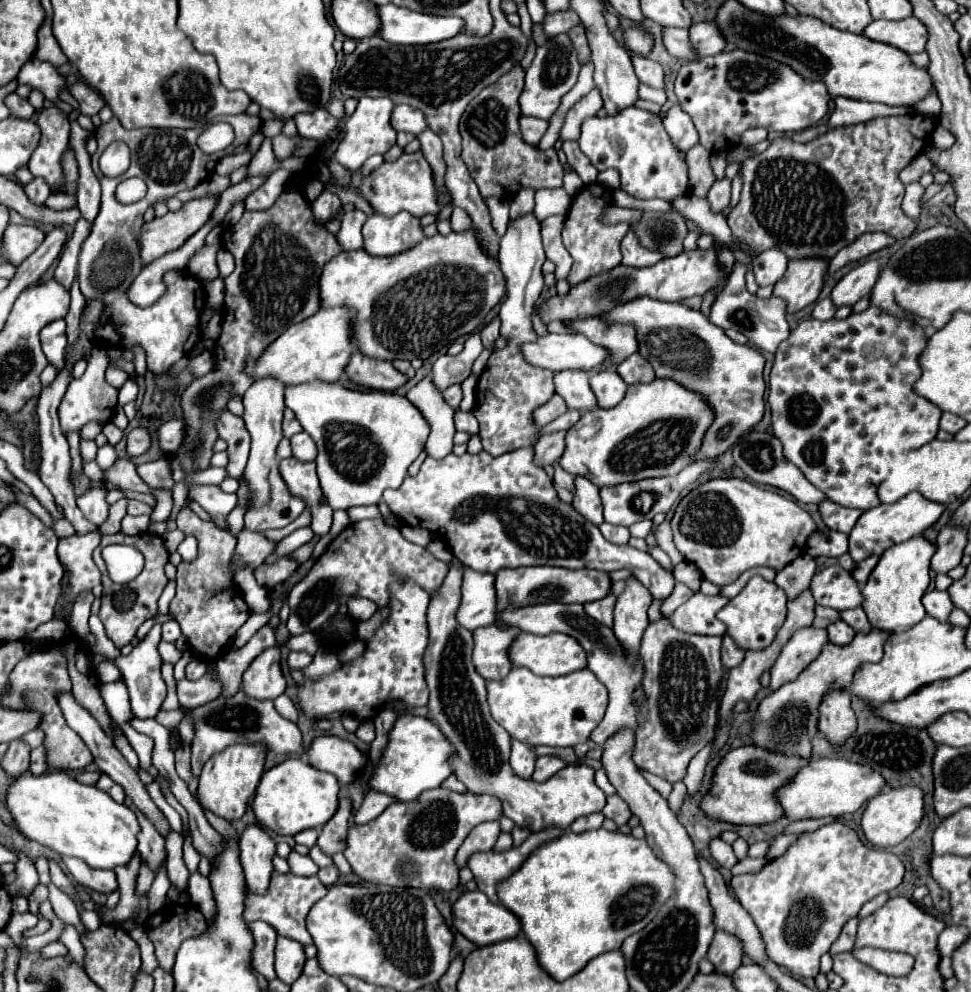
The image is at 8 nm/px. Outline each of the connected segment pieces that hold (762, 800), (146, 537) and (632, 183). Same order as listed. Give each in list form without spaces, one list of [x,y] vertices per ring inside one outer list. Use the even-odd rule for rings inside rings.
[[[742,746],[730,750],[714,770],[712,786],[702,798],[700,808],[712,820],[722,820],[730,824],[768,824],[780,818],[780,808],[772,800],[772,792],[792,776],[792,770],[800,768],[800,760],[784,760],[782,756],[772,756],[772,752],[762,752],[756,746]]]
[[[142,532],[142,534],[136,534],[136,536],[122,536],[122,534],[114,534],[114,536],[104,536],[100,546],[94,550],[94,562],[98,566],[98,570],[102,572],[102,586],[104,586],[104,592],[102,592],[102,606],[100,606],[100,612],[98,612],[98,618],[102,620],[104,628],[106,628],[106,636],[116,644],[116,648],[122,648],[126,644],[130,644],[132,636],[136,634],[138,626],[146,620],[146,618],[152,618],[156,612],[158,612],[158,598],[168,582],[166,574],[164,574],[164,564],[168,562],[168,550],[162,542],[160,536],[156,534],[148,534],[148,532]],[[108,544],[128,544],[128,546],[134,546],[136,550],[140,550],[144,554],[144,572],[134,580],[134,582],[128,582],[128,584],[112,584],[112,580],[108,578],[108,572],[104,568],[104,560],[100,556],[100,550]]]
[[[636,106],[606,118],[588,118],[582,124],[582,134],[578,138],[580,150],[590,158],[590,162],[602,172],[616,168],[620,172],[622,190],[634,198],[662,198],[666,202],[688,194],[688,164],[686,154],[680,152],[664,130],[662,118],[640,110]]]

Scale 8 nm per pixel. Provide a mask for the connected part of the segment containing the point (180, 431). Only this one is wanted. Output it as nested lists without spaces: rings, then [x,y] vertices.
[[[176,418],[170,420],[166,424],[160,426],[158,430],[158,438],[160,438],[160,446],[166,454],[176,454],[186,438],[186,422],[184,418]]]

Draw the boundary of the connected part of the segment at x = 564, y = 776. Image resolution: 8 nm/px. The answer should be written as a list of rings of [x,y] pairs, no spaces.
[[[452,564],[444,584],[438,592],[432,594],[428,606],[430,636],[424,652],[424,670],[430,700],[426,706],[426,718],[432,720],[454,746],[454,754],[450,758],[452,772],[462,784],[466,784],[470,792],[492,794],[500,798],[504,816],[508,816],[516,826],[530,832],[540,832],[544,828],[566,830],[576,818],[600,812],[606,804],[606,796],[594,782],[594,770],[586,764],[566,766],[542,784],[518,778],[512,772],[508,764],[508,748],[512,738],[490,716],[486,682],[482,676],[476,674],[472,664],[472,632],[460,628],[454,620],[456,608],[460,604],[460,582],[462,570]]]

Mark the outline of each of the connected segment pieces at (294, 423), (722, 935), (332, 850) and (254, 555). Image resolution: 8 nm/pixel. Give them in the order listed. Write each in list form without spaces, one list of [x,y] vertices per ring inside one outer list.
[[[290,408],[284,410],[284,424],[282,424],[282,430],[284,430],[284,436],[286,436],[286,438],[290,438],[290,436],[294,436],[294,434],[298,434],[298,432],[304,430],[304,428],[300,426],[300,422],[296,420],[294,412],[290,412]]]
[[[718,930],[712,948],[708,950],[708,960],[716,966],[716,972],[732,974],[742,964],[742,942],[736,936]]]
[[[340,798],[336,814],[332,816],[332,820],[328,820],[320,828],[318,846],[326,856],[334,856],[338,852],[344,852],[342,842],[346,840],[346,832],[348,832],[348,826],[350,826],[350,814],[352,814],[350,800],[348,798]]]
[[[244,528],[236,534],[236,538],[238,538],[238,546],[236,546],[234,562],[232,562],[234,570],[242,568],[242,566],[250,566],[250,564],[260,566],[276,550],[276,542],[268,540],[260,532],[248,532]]]

